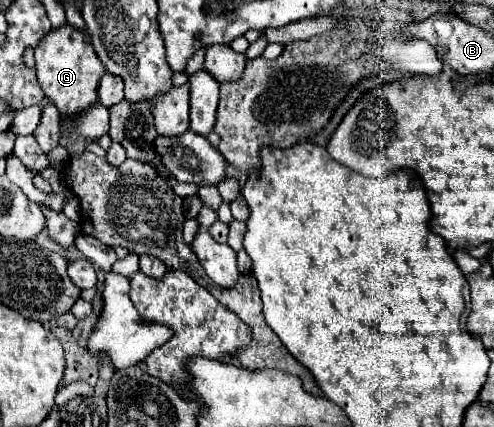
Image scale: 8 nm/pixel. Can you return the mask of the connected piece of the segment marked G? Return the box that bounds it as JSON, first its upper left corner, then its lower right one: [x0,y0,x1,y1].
[35,25,105,117]

